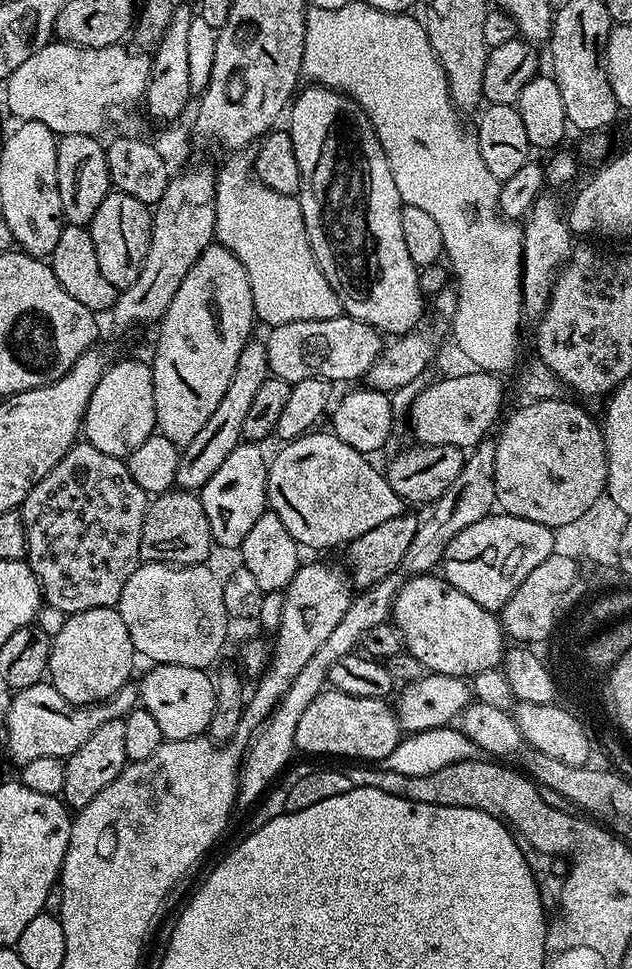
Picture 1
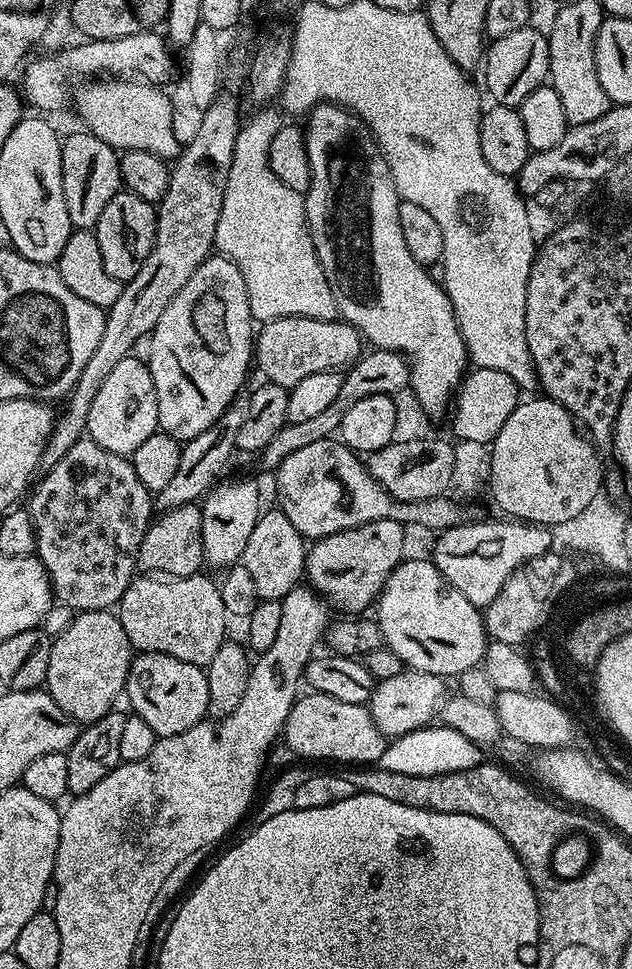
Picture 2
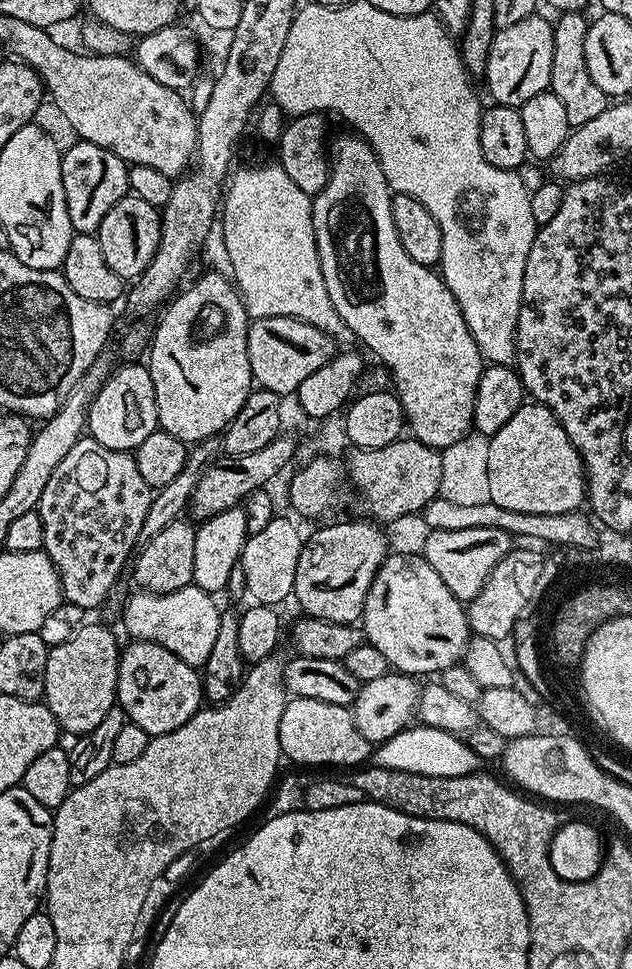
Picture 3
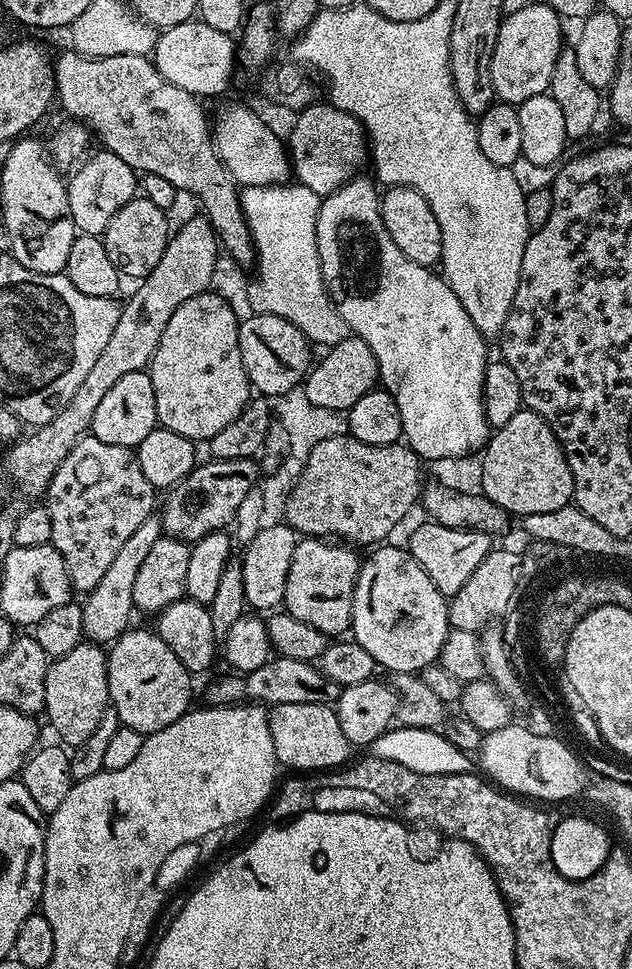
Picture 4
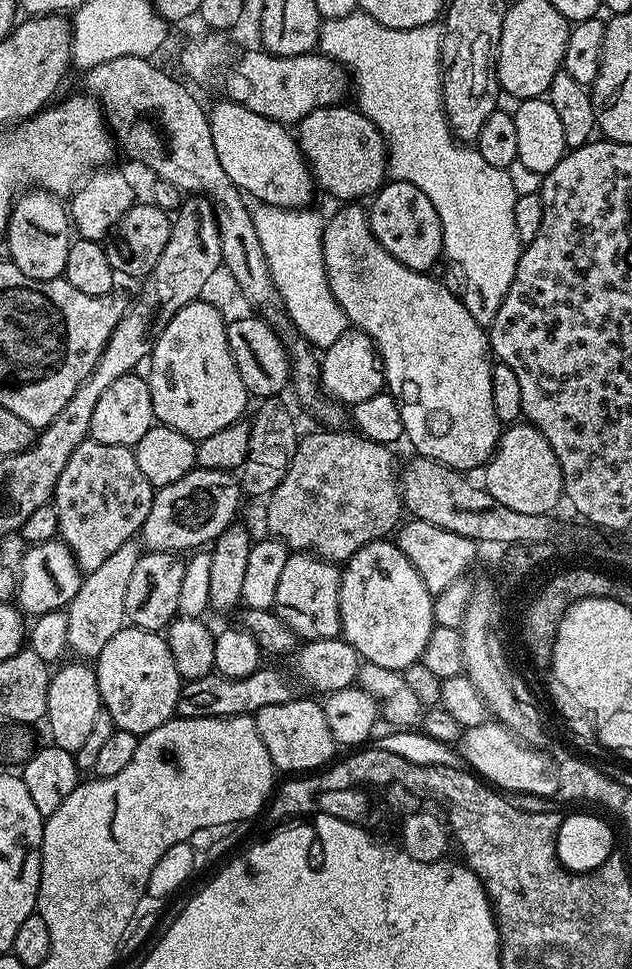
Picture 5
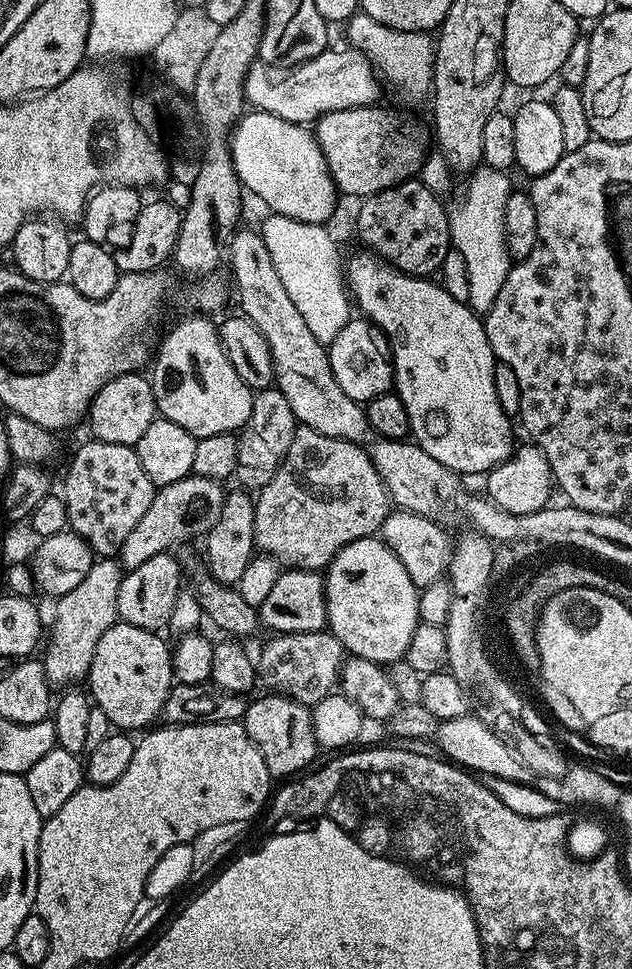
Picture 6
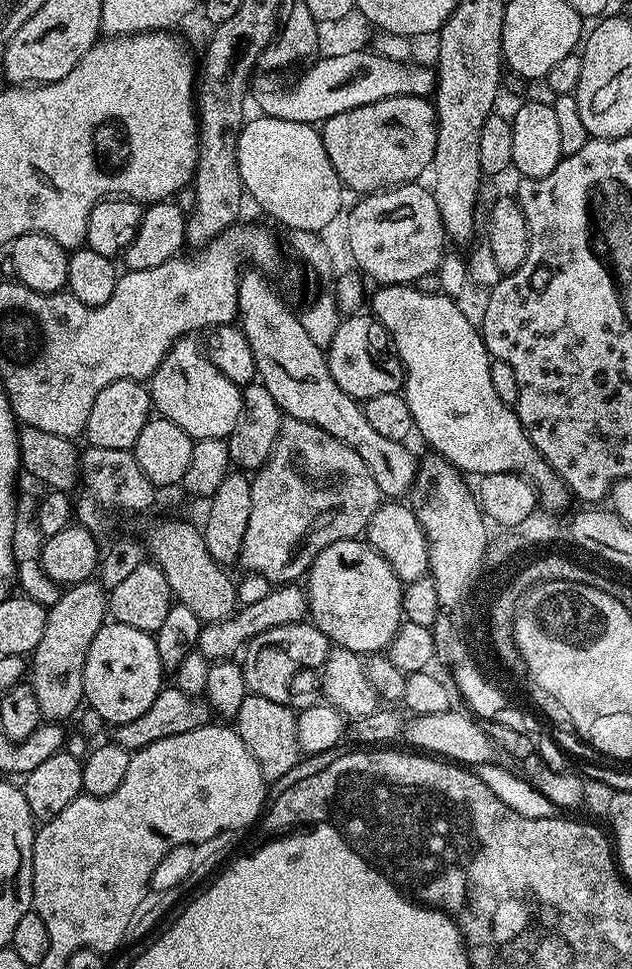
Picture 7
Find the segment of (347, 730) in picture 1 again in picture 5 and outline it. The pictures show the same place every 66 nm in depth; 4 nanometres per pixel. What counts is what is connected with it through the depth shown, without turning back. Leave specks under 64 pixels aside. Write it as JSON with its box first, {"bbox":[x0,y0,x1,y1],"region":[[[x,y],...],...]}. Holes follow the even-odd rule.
{"bbox":[254,698,338,774],"region":[[[297,698],[278,702],[276,706],[262,706],[262,710],[254,713],[254,719],[262,746],[266,746],[266,754],[270,754],[272,759],[273,769],[280,771],[281,768],[288,772],[284,774],[308,774],[323,769],[337,755],[338,745],[334,734],[330,734],[330,725],[326,722],[324,706],[319,699]]]}

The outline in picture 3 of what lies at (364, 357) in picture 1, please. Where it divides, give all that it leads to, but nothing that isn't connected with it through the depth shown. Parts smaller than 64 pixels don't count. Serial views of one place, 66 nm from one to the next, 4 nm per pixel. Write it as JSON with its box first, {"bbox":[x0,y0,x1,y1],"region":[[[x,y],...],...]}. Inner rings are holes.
{"bbox":[246,316,338,397],"region":[[[271,316],[249,323],[246,350],[253,381],[259,387],[282,397],[296,393],[298,386],[302,386],[302,382],[306,382],[314,370],[326,366],[326,362],[330,362],[336,355],[338,345],[331,336],[306,322],[285,316]]]}

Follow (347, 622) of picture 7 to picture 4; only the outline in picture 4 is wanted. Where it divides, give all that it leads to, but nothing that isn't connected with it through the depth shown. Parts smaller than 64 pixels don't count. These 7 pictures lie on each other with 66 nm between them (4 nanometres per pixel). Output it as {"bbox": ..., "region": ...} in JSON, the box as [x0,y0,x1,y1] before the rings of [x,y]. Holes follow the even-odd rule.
{"bbox":[351,542,448,674],"region":[[[388,542],[369,552],[368,557],[363,557],[354,586],[351,639],[381,669],[389,668],[392,674],[419,674],[439,661],[442,646],[448,640],[448,600],[430,582],[430,574],[418,566],[407,547],[395,548]]]}

